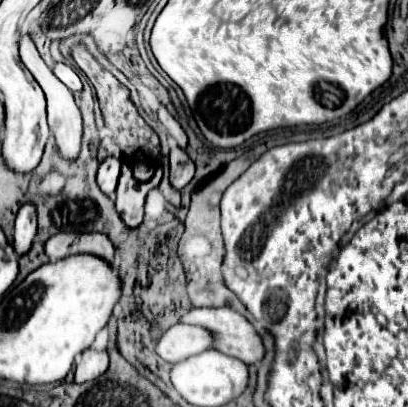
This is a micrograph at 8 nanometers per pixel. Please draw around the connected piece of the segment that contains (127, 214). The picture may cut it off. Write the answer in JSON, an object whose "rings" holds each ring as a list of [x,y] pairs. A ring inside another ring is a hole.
{"rings":[[[122,165],[122,175],[116,189],[116,211],[120,213],[124,225],[130,225],[130,229],[140,227],[144,215],[144,199],[150,189],[158,187],[160,179],[162,179],[162,171],[158,169],[150,181],[140,183],[138,179],[134,179],[132,167]]]}

